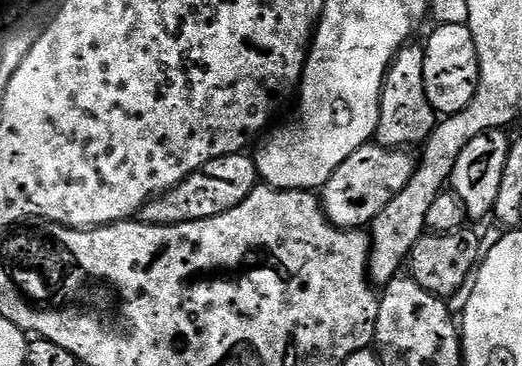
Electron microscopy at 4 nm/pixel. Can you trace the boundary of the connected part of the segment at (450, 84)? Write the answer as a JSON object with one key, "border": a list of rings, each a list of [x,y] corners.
{"border":[[[443,24],[436,25],[435,31],[428,36],[423,46],[425,52],[425,96],[429,96],[429,104],[436,115],[446,116],[461,112],[473,100],[473,96],[479,87],[479,61],[477,60],[477,48],[473,44],[473,36],[467,25]]]}

